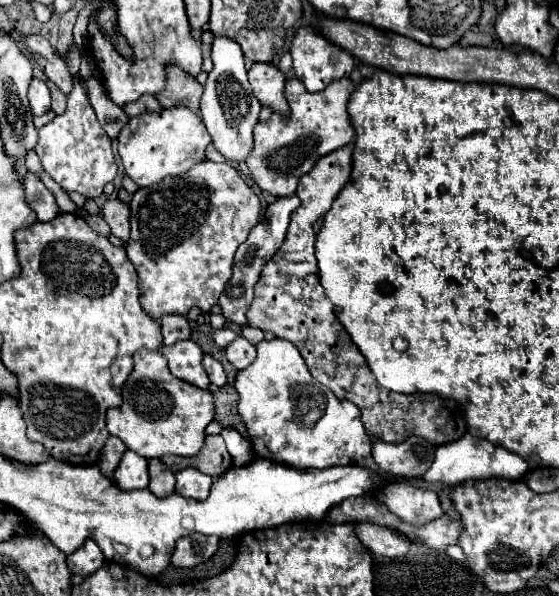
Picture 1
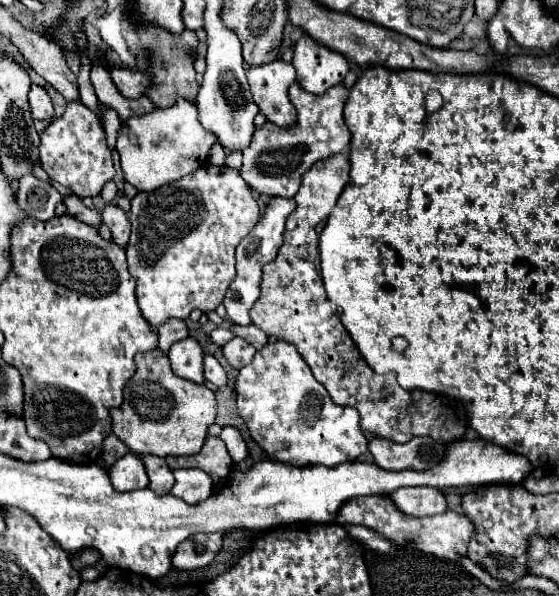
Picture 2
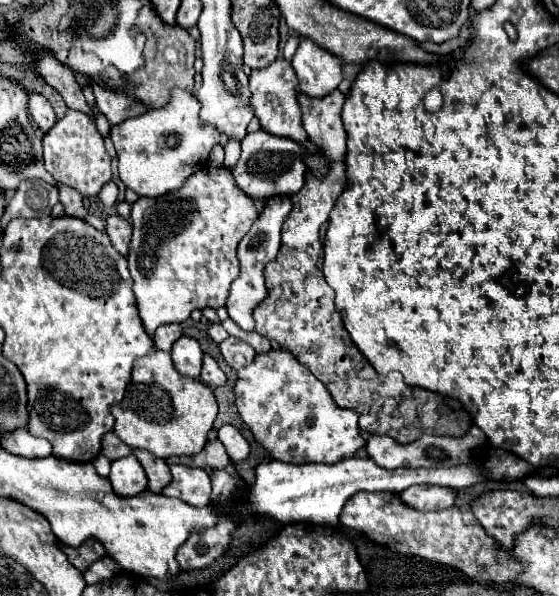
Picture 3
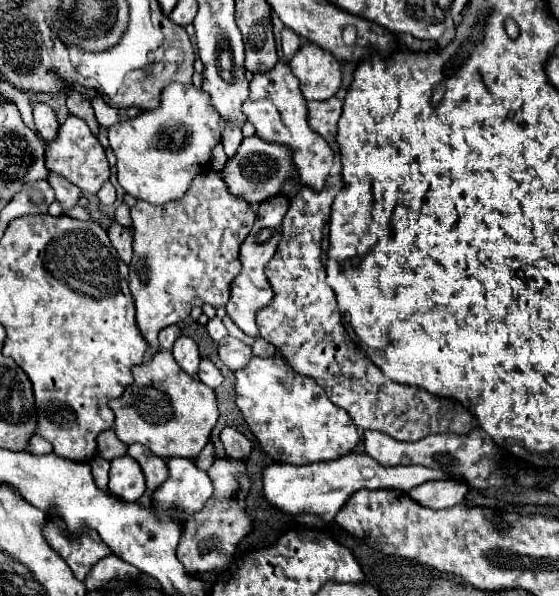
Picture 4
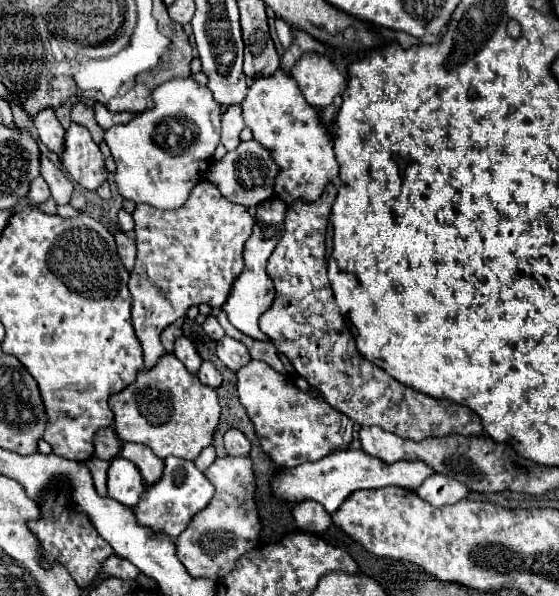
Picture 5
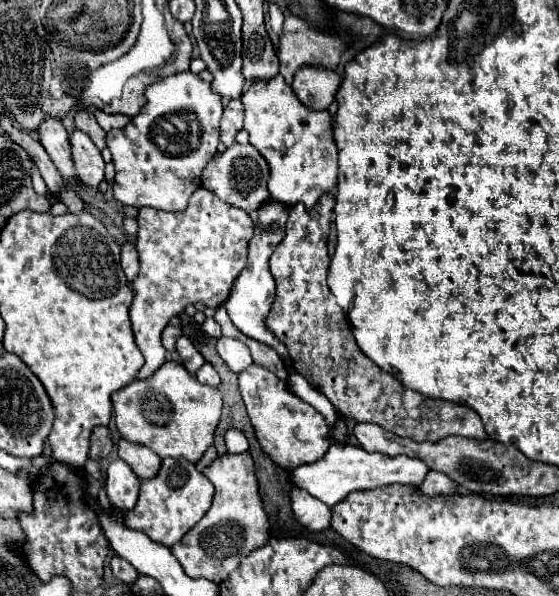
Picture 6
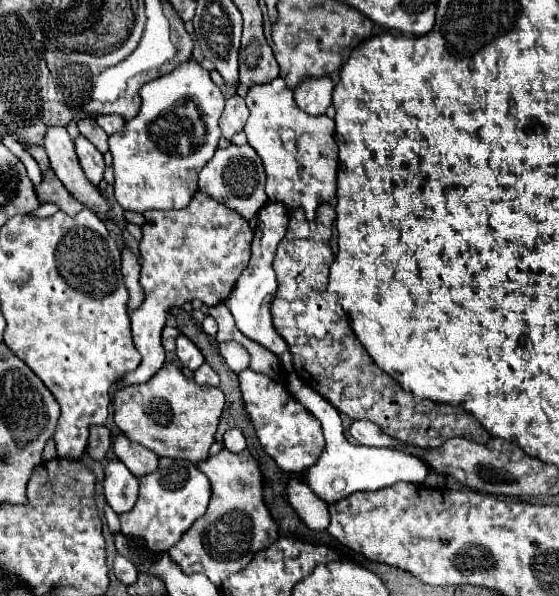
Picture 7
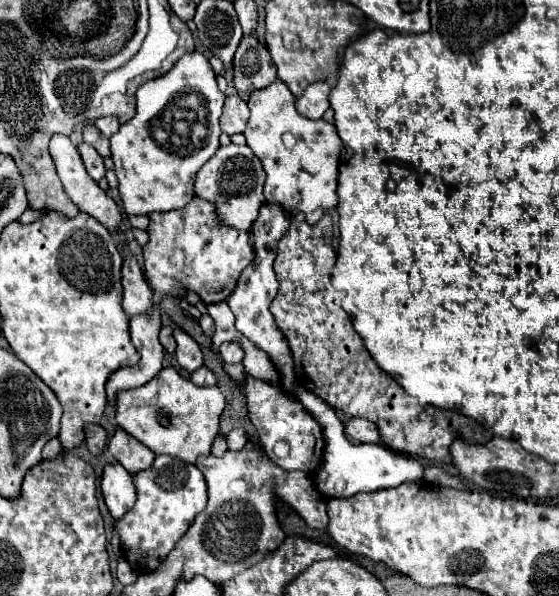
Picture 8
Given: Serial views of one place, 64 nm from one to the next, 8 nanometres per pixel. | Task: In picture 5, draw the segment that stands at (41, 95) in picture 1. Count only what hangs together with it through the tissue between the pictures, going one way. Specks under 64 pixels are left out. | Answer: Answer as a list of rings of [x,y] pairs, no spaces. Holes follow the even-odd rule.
[[[46,108],[42,110],[36,118],[34,118],[34,126],[38,128],[38,140],[40,144],[44,144],[50,152],[58,154],[64,150],[64,128],[60,126],[60,122],[54,116],[54,110]]]

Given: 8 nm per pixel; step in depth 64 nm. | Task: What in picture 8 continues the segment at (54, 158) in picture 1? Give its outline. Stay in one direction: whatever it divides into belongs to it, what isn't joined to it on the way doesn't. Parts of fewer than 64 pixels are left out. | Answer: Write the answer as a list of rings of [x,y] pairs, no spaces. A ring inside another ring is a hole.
[[[82,142],[82,144],[78,146],[78,152],[80,152],[80,156],[82,156],[82,162],[84,162],[88,174],[90,174],[96,182],[98,182],[100,178],[104,178],[106,168],[104,168],[102,156],[100,156],[92,146],[88,146],[86,142]]]

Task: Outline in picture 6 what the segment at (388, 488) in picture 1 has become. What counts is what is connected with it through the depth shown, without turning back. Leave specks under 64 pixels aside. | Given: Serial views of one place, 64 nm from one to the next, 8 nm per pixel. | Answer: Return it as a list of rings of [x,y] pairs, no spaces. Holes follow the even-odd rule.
[[[430,470],[426,480],[422,482],[420,490],[426,496],[448,496],[448,494],[456,494],[456,482],[450,480],[448,476],[444,476],[442,472]]]

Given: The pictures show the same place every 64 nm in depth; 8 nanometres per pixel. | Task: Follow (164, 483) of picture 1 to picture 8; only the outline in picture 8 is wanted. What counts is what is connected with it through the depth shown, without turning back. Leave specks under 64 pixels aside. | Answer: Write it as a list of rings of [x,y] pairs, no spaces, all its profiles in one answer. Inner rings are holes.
[[[118,428],[116,434],[110,438],[108,450],[130,474],[136,474],[144,468],[150,468],[150,464],[156,456],[144,444],[140,444],[132,436],[128,436],[128,432],[124,432],[122,428]]]

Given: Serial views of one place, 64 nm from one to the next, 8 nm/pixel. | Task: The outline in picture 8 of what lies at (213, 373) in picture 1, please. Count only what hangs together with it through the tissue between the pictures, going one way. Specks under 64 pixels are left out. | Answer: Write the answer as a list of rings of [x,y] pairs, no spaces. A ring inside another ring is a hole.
[[[206,366],[198,368],[196,372],[192,372],[192,374],[190,374],[190,380],[192,380],[196,386],[214,386],[214,384],[216,384],[214,374],[212,374]]]

